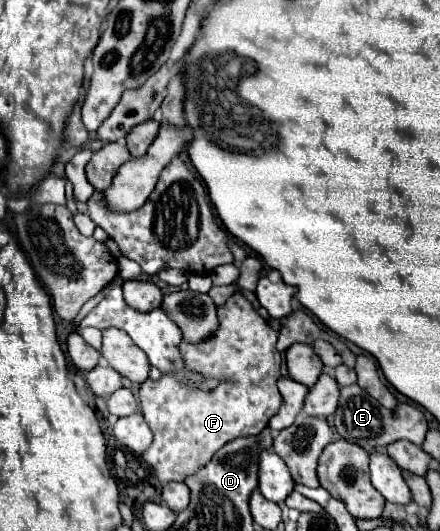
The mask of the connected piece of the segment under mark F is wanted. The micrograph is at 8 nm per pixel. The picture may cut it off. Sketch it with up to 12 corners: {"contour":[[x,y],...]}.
{"contour":[[241,294],[219,330],[181,344],[203,394],[173,376],[139,388],[143,460],[183,482],[279,410],[279,334]]}

